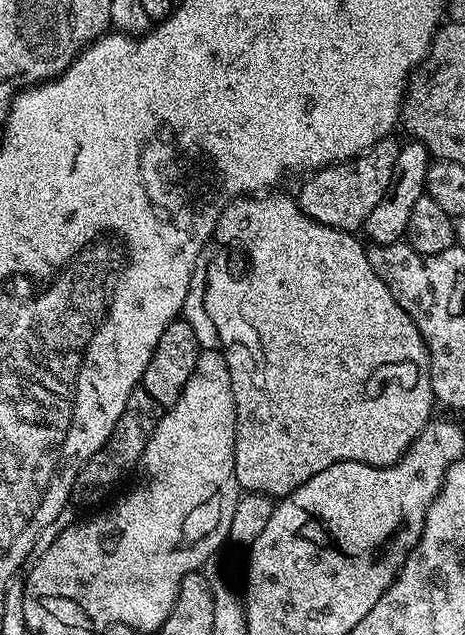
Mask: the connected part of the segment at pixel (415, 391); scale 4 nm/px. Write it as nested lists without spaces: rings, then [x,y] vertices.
[[[261,192],[256,196],[234,198],[222,210],[215,238],[218,243],[223,240],[240,240],[249,246],[249,254],[253,254],[253,286],[249,286],[249,298],[245,298],[245,315],[249,322],[257,326],[261,334],[261,346],[265,350],[244,350],[244,352],[224,351],[229,365],[229,393],[235,396],[235,412],[237,427],[235,428],[235,476],[237,485],[242,491],[255,494],[268,494],[280,500],[286,494],[295,492],[297,486],[302,486],[311,476],[323,472],[323,468],[331,468],[336,462],[366,462],[369,466],[395,466],[405,455],[414,440],[423,432],[423,428],[434,417],[433,385],[429,375],[429,350],[421,338],[419,328],[403,312],[403,308],[391,296],[387,284],[379,280],[375,268],[365,255],[366,247],[361,246],[362,239],[356,233],[347,230],[336,230],[330,226],[319,224],[313,218],[308,218],[297,205],[296,197],[288,198],[277,192]]]

